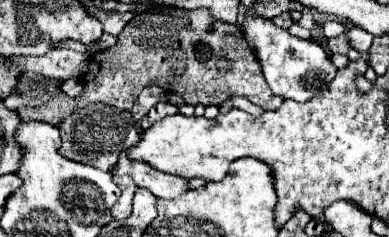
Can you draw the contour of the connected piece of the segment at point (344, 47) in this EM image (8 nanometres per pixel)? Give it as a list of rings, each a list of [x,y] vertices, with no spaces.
[[[341,35],[341,37],[337,37],[337,39],[329,39],[329,41],[327,41],[327,47],[329,47],[331,53],[341,53],[341,55],[347,55],[349,49],[351,49],[345,35]]]

